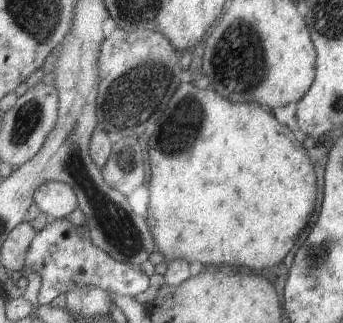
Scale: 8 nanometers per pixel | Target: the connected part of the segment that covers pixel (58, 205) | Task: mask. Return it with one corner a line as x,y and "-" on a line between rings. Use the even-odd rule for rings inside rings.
47,181
34,192
34,201
41,211
56,219
67,217
80,207
76,190
68,183

